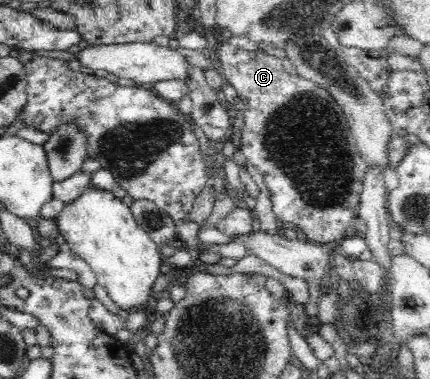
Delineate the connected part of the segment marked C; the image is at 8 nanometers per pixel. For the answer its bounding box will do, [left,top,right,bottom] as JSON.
[214,41,368,243]

